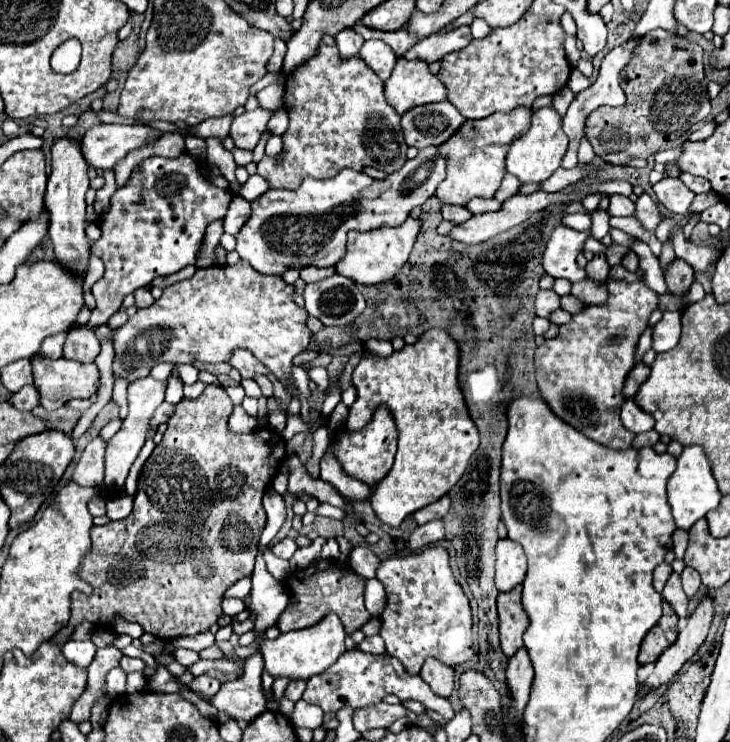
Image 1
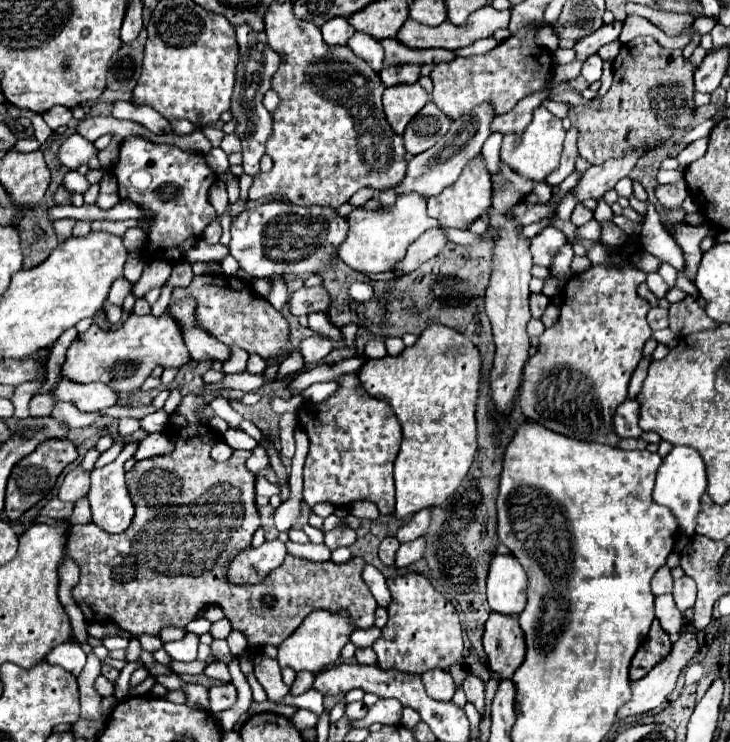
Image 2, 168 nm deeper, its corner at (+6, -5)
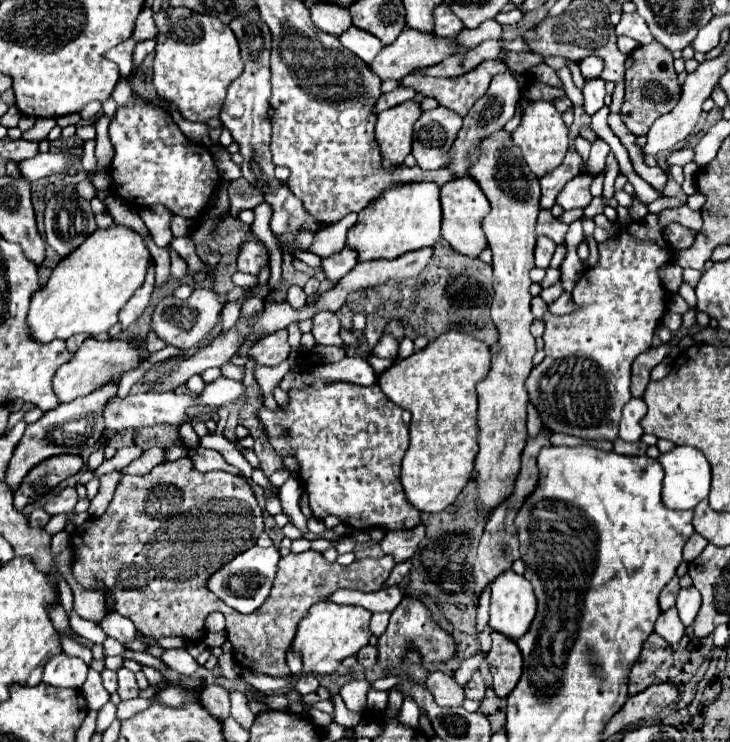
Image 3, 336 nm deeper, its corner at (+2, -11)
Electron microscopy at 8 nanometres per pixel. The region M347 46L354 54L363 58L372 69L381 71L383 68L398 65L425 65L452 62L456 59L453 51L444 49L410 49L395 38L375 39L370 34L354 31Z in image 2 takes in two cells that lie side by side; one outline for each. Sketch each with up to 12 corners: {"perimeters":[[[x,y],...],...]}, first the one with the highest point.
{"perimeters":[[[360,31],[347,46],[372,69],[381,71],[385,50],[378,39]],[[395,38],[379,40],[383,68],[452,62],[453,51],[410,49]]]}

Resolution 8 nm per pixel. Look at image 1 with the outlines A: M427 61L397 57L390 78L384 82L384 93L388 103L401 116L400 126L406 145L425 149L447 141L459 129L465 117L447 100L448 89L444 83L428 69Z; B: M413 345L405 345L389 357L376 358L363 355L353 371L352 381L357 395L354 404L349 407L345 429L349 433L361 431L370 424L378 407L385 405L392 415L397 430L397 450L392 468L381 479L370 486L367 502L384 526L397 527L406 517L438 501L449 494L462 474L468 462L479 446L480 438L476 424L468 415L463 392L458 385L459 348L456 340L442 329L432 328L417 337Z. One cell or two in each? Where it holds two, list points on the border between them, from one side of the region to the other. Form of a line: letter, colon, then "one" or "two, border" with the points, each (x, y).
A: two, border (446, 100), (418, 104), (406, 110), (401, 116)
B: one

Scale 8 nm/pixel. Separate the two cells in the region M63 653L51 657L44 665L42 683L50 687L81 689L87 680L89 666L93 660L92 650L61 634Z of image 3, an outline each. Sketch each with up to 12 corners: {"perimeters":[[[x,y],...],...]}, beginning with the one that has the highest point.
{"perimeters":[[[61,634],[63,653],[81,658],[86,665],[92,662],[90,648]],[[58,653],[44,665],[42,683],[81,689],[89,666]]]}

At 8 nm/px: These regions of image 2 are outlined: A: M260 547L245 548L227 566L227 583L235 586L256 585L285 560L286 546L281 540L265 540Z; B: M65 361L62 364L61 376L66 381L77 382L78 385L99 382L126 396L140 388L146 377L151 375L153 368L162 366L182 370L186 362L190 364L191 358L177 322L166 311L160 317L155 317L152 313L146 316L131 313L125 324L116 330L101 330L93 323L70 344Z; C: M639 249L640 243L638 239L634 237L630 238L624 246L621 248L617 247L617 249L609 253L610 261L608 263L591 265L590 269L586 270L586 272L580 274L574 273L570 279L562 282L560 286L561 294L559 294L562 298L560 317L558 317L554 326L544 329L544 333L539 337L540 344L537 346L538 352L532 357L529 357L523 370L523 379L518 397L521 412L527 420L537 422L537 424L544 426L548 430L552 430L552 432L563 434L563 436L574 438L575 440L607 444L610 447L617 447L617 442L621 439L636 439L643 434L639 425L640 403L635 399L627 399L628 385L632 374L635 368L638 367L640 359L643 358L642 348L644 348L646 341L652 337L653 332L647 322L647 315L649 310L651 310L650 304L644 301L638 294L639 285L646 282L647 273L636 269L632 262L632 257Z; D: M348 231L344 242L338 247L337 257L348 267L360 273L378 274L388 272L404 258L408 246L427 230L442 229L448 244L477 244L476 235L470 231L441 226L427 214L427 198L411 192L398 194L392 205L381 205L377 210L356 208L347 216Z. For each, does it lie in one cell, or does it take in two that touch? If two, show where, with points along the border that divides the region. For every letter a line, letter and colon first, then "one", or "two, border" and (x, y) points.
A: one
B: one
C: two, border (626, 400), (615, 409), (612, 418), (613, 431), (620, 439)
D: one

